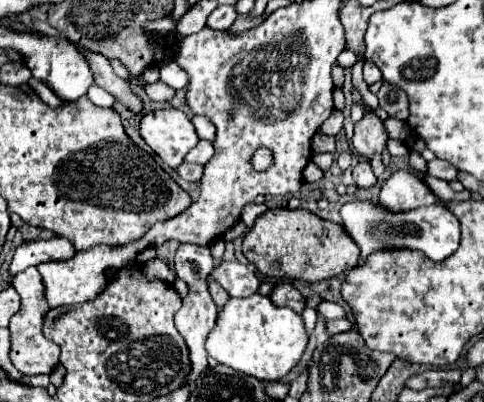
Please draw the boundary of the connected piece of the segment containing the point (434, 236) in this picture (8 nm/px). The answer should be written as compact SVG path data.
M349 201L341 207L341 219L345 231L353 235L353 241L359 245L363 259L377 249L407 247L425 253L431 261L445 261L461 245L461 223L449 209L441 205L421 207L409 213L385 213L381 205L365 201Z

